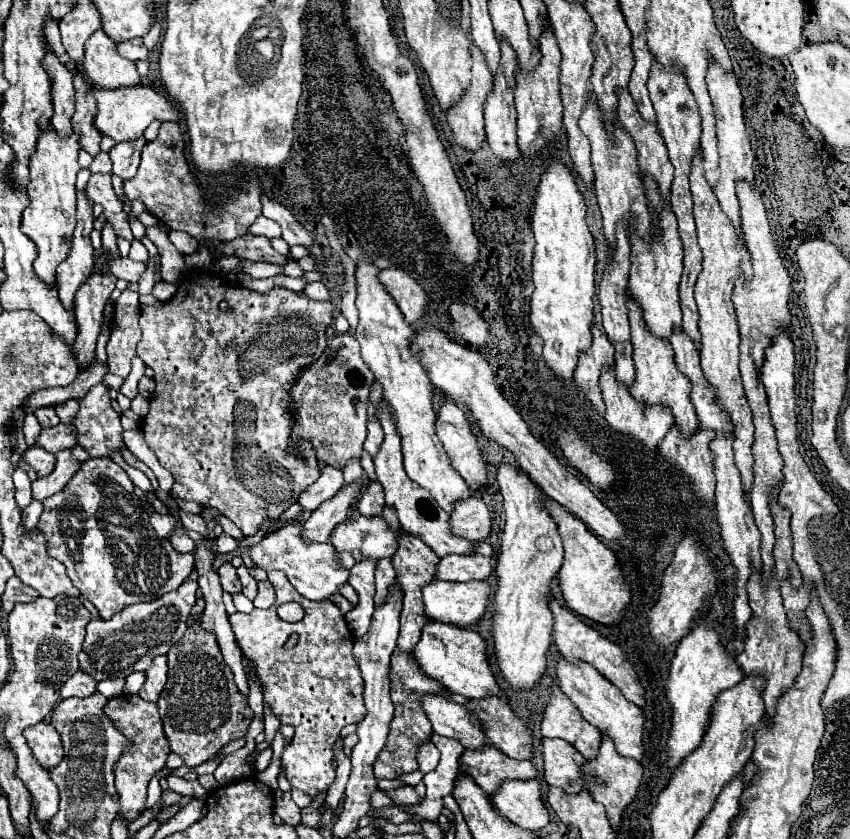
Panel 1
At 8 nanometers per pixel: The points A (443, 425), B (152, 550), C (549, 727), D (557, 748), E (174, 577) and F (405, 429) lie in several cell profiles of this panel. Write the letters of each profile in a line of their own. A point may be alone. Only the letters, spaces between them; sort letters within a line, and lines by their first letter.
A
B E
C
D
F

